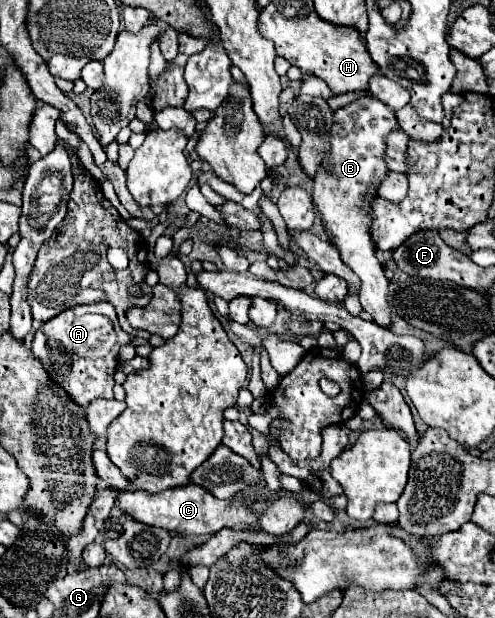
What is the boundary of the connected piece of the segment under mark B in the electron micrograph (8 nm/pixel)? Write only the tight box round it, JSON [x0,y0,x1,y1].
[312,96,398,326]

